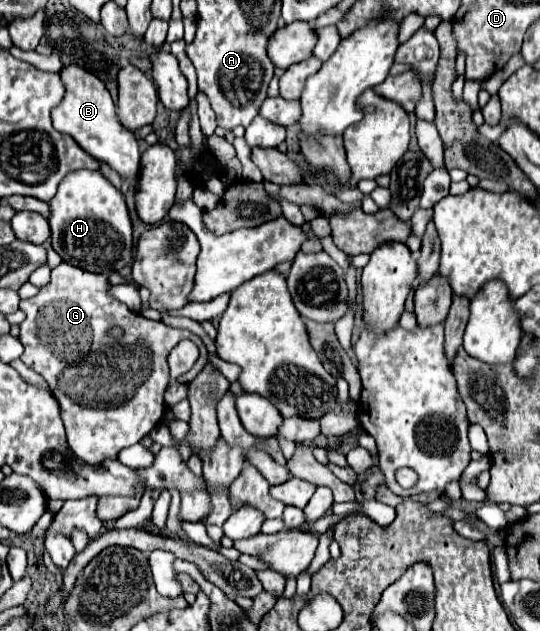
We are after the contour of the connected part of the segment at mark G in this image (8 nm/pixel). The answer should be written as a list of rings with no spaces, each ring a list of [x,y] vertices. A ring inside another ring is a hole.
[[[60,263],[54,267],[50,283],[44,285],[36,297],[24,299],[20,303],[20,309],[26,313],[26,319],[20,325],[20,341],[24,341],[24,355],[20,359],[46,379],[50,391],[58,399],[72,453],[80,461],[94,467],[102,467],[102,463],[108,459],[118,459],[118,453],[122,449],[138,443],[144,435],[160,425],[166,411],[164,393],[170,385],[170,369],[166,359],[182,339],[194,341],[200,349],[200,357],[188,373],[178,377],[180,383],[192,381],[208,361],[208,351],[198,335],[186,329],[172,329],[162,321],[144,319],[140,313],[130,311],[124,303],[108,295],[106,275],[88,273],[74,265]],[[114,327],[122,329],[120,339],[110,335]]]

